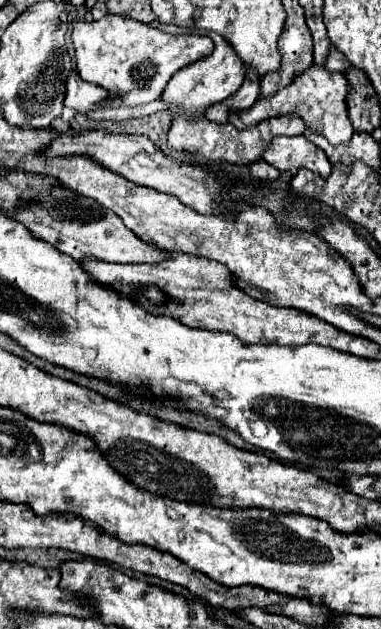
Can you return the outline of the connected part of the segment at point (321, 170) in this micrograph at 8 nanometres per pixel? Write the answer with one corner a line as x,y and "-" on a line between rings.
303,135
275,137
267,147
267,151
263,153
263,159
279,171
293,171
307,167
313,173
319,173
321,177
327,177
331,173
331,163
325,151
307,141

